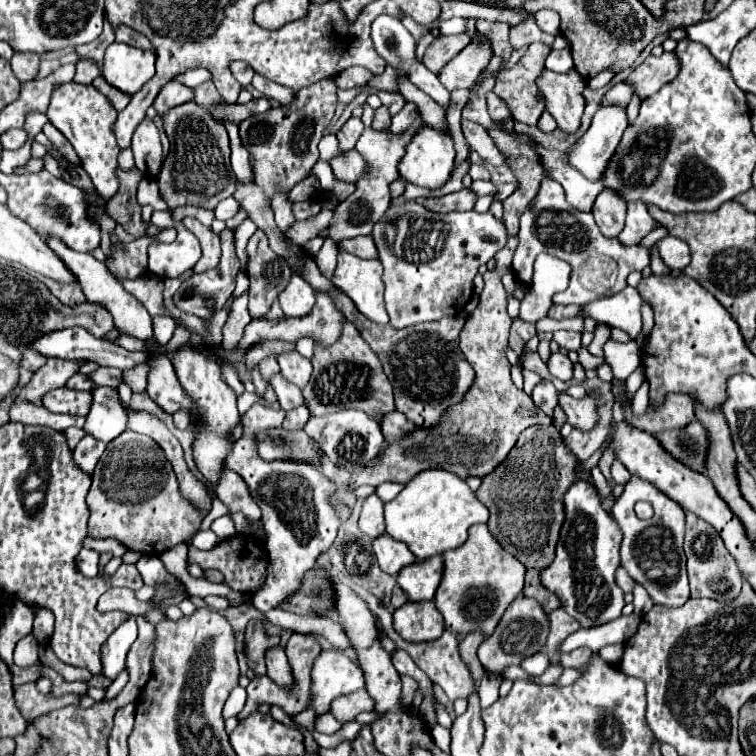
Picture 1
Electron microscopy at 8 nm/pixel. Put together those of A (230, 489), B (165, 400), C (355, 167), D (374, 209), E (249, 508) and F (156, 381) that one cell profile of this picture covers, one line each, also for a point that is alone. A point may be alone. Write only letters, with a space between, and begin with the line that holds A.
A E
B F
C
D

